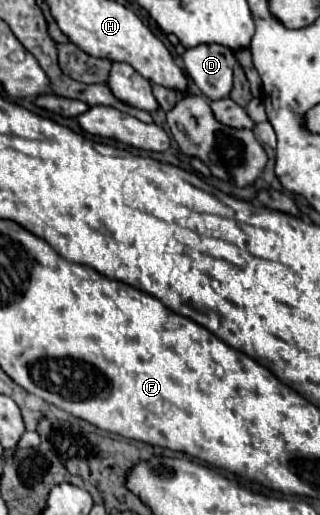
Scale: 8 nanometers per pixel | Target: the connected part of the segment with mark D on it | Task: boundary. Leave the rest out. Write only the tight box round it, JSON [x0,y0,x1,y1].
[182,43,236,101]

